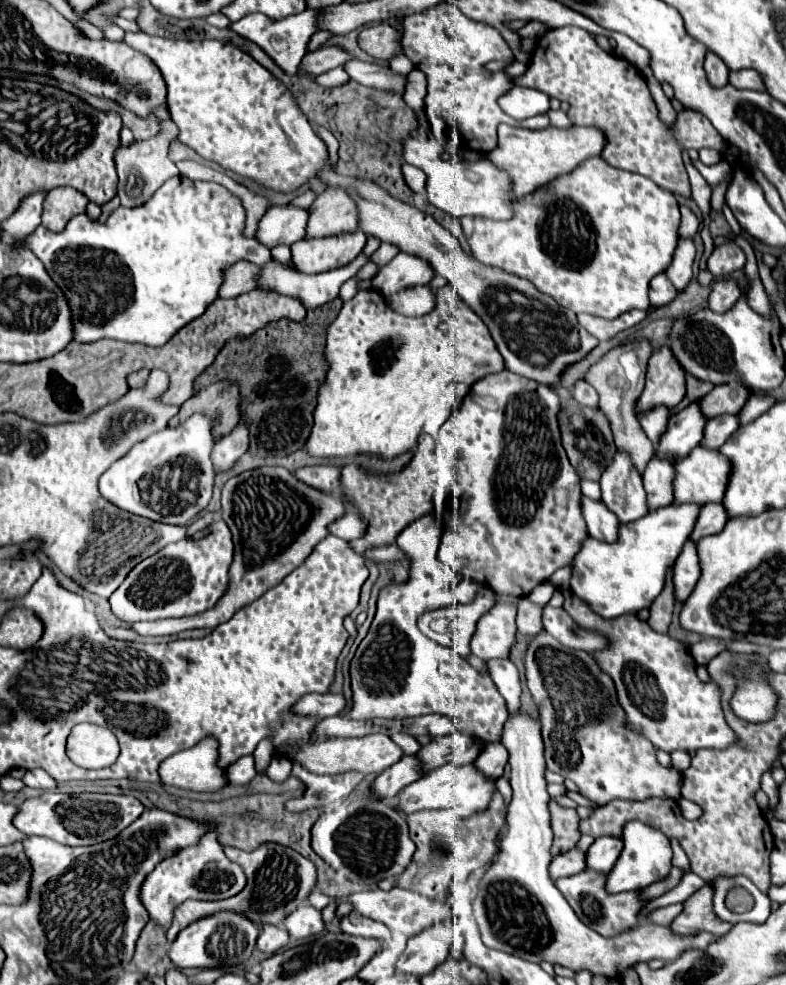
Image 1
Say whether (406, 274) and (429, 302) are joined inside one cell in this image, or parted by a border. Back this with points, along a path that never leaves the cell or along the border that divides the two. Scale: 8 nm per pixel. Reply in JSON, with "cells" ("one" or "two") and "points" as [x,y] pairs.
{"cells":"two","points":[[387,297],[397,294],[399,291],[402,291],[404,289],[408,289],[414,286],[425,286],[426,284],[429,284]]}

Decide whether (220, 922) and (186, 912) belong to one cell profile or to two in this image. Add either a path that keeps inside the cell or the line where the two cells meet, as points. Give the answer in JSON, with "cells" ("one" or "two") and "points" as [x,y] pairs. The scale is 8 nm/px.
{"cells":"two","points":[[169,943],[173,942],[185,927],[192,925],[199,919],[210,917],[221,911],[234,911],[239,913],[239,915],[244,915],[261,929]]}

